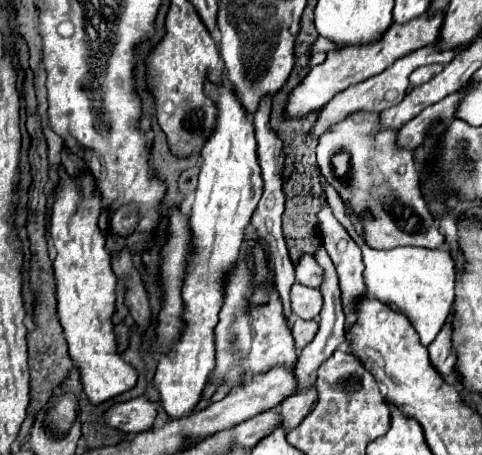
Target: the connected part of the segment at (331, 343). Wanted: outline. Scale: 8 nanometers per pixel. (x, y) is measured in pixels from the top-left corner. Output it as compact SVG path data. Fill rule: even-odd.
M324 246L314 254L316 262L324 268L324 282L320 286L320 292L324 296L324 306L322 306L322 312L320 312L320 328L318 328L318 334L316 338L302 350L298 362L296 362L296 380L298 380L298 388L310 388L310 374L314 370L318 370L318 366L328 360L332 356L332 352L344 342L344 312L342 312L342 302L340 302L340 286L338 286L338 278L336 278L336 272L334 272L334 266L332 266L332 260L330 256L326 254Z

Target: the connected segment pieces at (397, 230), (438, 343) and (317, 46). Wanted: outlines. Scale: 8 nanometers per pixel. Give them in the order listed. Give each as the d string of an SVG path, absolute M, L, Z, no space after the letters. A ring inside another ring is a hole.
M352 112L352 116L346 116L340 124L334 124L332 128L328 128L328 132L324 132L324 136L320 136L320 142L316 148L320 172L326 178L326 182L340 194L344 208L350 208L358 220L364 208L372 208L372 212L376 212L376 220L362 220L362 236L370 248L374 250L390 250L396 246L440 248L444 244L444 236L440 234L438 222L428 212L428 204L422 198L420 176L418 176L414 156L412 152L396 152L396 148L392 148L394 142L396 142L396 130L384 128L380 124L378 112ZM338 152L350 154L350 172L344 178L336 178L332 168L332 156Z
M446 322L444 328L440 330L440 334L436 336L436 340L432 342L432 346L428 346L428 352L430 352L430 362L432 366L438 370L440 376L448 378L452 372L454 372L454 362L456 362L456 356L452 352L452 326Z
M318 36L314 44L312 45L312 48L310 49L311 54L314 54L316 52L329 52L331 50L339 49L339 46L334 44L333 42L329 41L328 39Z

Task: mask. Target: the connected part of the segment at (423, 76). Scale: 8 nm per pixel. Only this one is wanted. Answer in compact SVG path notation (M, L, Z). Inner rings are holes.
M430 64L430 66L422 66L422 68L414 70L414 72L410 74L410 86L420 86L420 84L428 82L428 80L434 78L436 74L440 74L442 68L444 68L444 66L440 66L440 64Z

